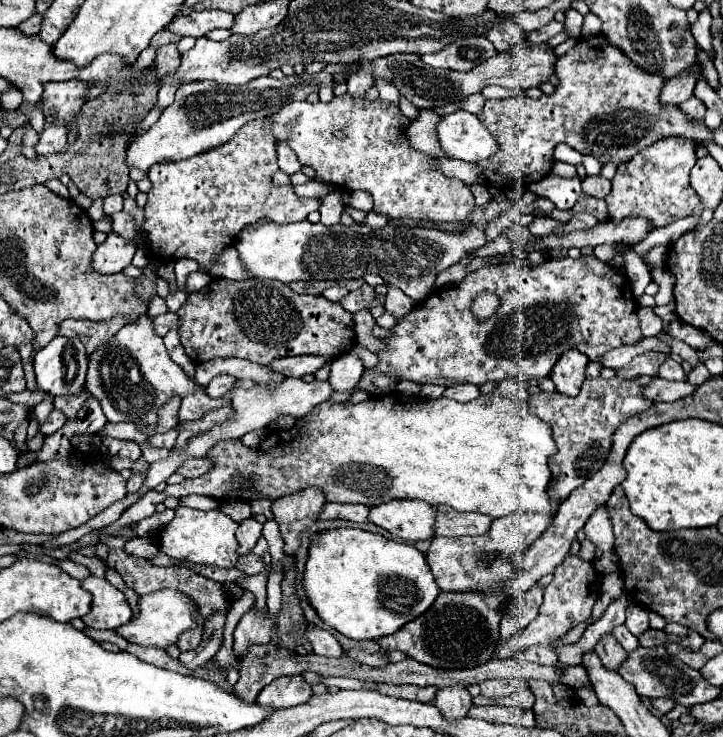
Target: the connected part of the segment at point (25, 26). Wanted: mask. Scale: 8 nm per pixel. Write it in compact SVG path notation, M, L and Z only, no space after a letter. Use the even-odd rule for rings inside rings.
M32 15L30 19L26 19L18 25L18 29L26 35L38 35L40 27L42 27L42 15Z

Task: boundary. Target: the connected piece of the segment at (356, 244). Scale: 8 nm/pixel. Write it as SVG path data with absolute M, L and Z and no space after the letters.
M266 219L244 227L234 243L248 277L254 279L278 279L288 285L310 279L360 279L366 273L376 273L414 301L422 301L432 293L440 271L482 245L486 245L486 235L474 225L468 225L460 233L448 233L434 227L386 225L372 229L362 223L350 227L340 223L328 227L310 221L278 225Z

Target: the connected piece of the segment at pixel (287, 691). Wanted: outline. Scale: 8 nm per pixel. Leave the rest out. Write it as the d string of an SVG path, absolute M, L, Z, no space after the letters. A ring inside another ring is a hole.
M288 675L288 677L278 677L268 687L264 687L256 703L262 703L262 707L286 709L286 707L306 703L310 695L312 689L300 675Z

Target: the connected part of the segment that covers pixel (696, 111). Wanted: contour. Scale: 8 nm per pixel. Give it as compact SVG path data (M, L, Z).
M690 97L686 103L682 103L682 111L684 111L684 113L688 113L690 117L694 117L694 119L704 119L706 107L702 105L702 101L700 101L700 99Z

